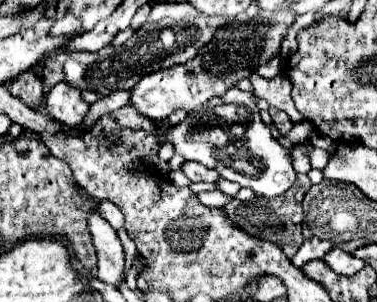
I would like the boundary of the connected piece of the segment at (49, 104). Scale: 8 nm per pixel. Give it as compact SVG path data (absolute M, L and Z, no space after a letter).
M69 83L55 85L45 95L45 107L53 119L65 123L67 127L77 127L89 111L89 103L83 101L81 91Z

